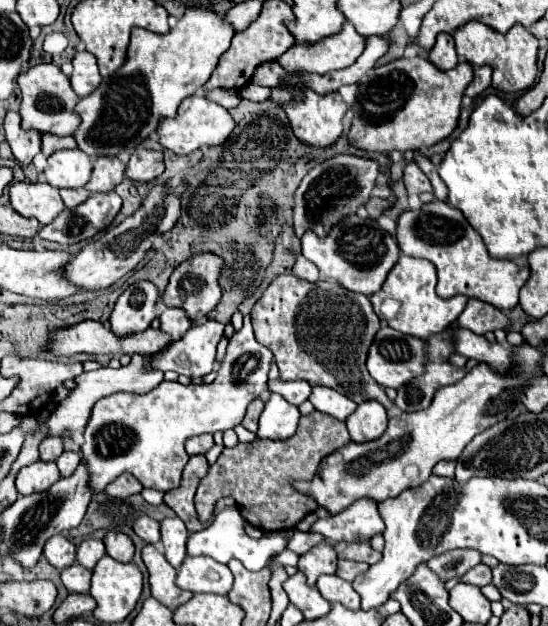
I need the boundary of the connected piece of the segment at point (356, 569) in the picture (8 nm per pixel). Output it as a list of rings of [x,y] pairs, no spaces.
[[[338,560],[338,570],[336,574],[348,582],[352,582],[356,576],[360,576],[362,572],[366,572],[368,566],[360,564],[360,562],[348,562],[348,560]]]

